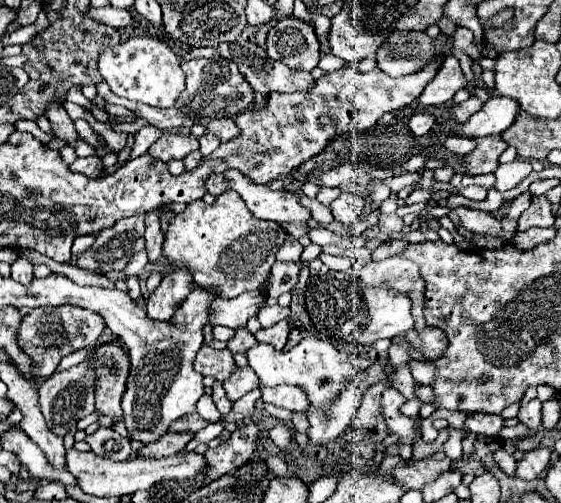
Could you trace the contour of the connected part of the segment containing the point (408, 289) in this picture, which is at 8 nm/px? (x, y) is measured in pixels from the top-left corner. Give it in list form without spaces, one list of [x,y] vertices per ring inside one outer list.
[[[391,256],[385,260],[369,260],[361,266],[353,266],[351,274],[363,280],[367,286],[385,286],[407,294],[413,302],[415,330],[425,328],[423,300],[425,300],[425,280],[419,274],[419,266],[403,256]]]

